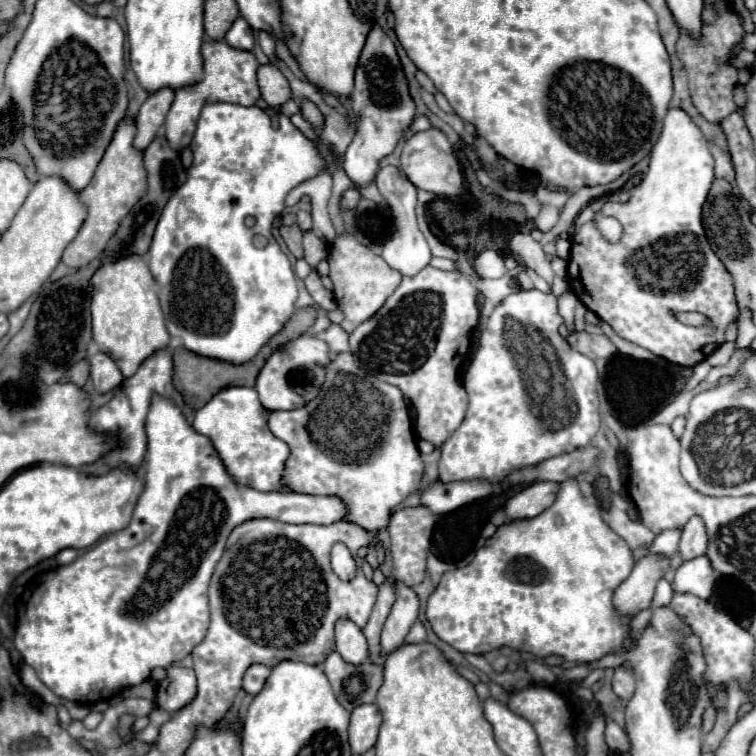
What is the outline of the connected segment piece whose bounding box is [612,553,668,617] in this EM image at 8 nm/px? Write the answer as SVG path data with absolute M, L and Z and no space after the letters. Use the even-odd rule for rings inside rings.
M646 553L636 563L628 579L622 581L614 591L612 597L614 609L626 617L634 617L642 609L648 609L652 605L656 583L664 575L666 567L668 567L668 559L658 559Z

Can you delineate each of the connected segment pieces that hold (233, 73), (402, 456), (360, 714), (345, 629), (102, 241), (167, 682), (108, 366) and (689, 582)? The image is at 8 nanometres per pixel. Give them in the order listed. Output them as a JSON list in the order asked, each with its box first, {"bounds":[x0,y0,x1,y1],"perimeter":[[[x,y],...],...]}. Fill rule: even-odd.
[{"bounds":[166,41,260,151],"perimeter":[[[206,41],[202,43],[202,59],[204,59],[204,77],[200,83],[176,91],[174,103],[166,115],[166,139],[168,145],[176,151],[182,151],[190,145],[196,119],[206,103],[226,101],[226,103],[238,103],[238,105],[256,105],[260,99],[256,69],[258,61],[250,51],[238,51],[228,47],[224,41]]]},{"bounds":[268,353,424,531],"perimeter":[[[338,353],[326,365],[326,381],[320,393],[306,407],[292,411],[272,411],[268,427],[290,447],[290,459],[286,461],[282,485],[288,485],[296,493],[340,497],[348,507],[346,521],[358,523],[366,531],[388,527],[390,509],[420,487],[424,463],[416,447],[402,391],[390,383],[378,381],[372,375],[364,375],[364,371],[356,367],[352,353]]]},{"bounds":[348,703,380,755],"perimeter":[[[374,703],[356,707],[350,715],[350,727],[348,727],[348,741],[352,753],[364,755],[368,749],[372,749],[376,743],[378,729],[380,729],[380,711]]]},{"bounds":[336,619,368,665],"perimeter":[[[340,619],[336,623],[336,651],[344,661],[356,665],[368,659],[368,645],[362,629],[350,619]]]},{"bounds":[62,119,146,269],"perimeter":[[[124,119],[120,121],[112,143],[108,145],[108,151],[104,153],[104,159],[100,161],[100,167],[96,169],[96,175],[92,177],[92,183],[80,193],[80,201],[84,203],[88,215],[86,221],[82,223],[76,239],[66,247],[62,261],[64,265],[72,269],[86,267],[94,259],[102,255],[106,249],[106,243],[110,237],[116,233],[120,221],[128,215],[128,211],[134,207],[134,203],[142,197],[146,191],[146,171],[142,165],[142,151],[136,151],[132,147],[136,135],[136,125],[134,119]]]},{"bounds":[158,667,196,713],"perimeter":[[[168,667],[168,677],[158,683],[158,707],[176,713],[196,697],[196,675],[188,667]]]},{"bounds":[88,353,124,393],"perimeter":[[[96,353],[88,361],[90,361],[90,379],[94,383],[96,393],[108,393],[108,391],[120,387],[124,377],[108,355]]]},{"bounds":[672,555,716,599],"perimeter":[[[702,555],[678,567],[672,581],[672,589],[674,593],[690,593],[700,599],[708,599],[712,595],[714,583],[716,583],[716,571],[712,569],[708,557]]]}]

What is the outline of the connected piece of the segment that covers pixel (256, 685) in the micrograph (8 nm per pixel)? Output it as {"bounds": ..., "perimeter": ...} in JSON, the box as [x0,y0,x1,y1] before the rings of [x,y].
{"bounds":[244,665,270,695],"perimeter":[[[264,665],[248,667],[248,671],[244,675],[244,691],[250,693],[250,695],[256,695],[264,687],[268,675],[270,675],[270,669],[264,667]]]}

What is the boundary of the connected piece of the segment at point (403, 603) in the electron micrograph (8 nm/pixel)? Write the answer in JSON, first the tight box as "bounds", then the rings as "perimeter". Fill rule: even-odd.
{"bounds":[382,583,420,653],"perimeter":[[[402,583],[396,585],[396,601],[382,629],[382,651],[384,653],[390,653],[404,643],[404,637],[408,635],[412,623],[418,619],[418,607],[420,607],[418,595]]]}

